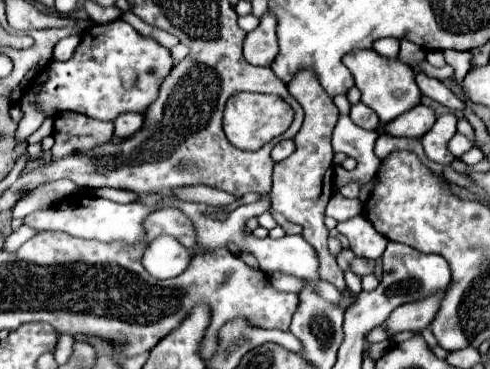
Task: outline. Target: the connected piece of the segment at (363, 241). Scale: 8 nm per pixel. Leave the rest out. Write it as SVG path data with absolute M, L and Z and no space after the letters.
M361 215L337 223L336 229L347 237L349 247L357 257L379 259L388 243L388 239L378 233L371 222Z

